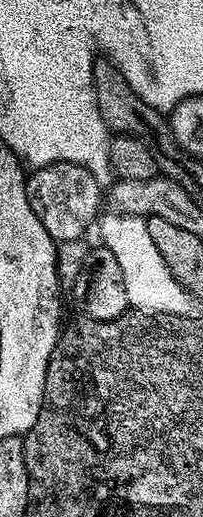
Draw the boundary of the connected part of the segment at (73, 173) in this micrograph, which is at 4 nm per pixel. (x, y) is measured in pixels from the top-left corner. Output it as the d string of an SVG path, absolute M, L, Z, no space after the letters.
M56 162L54 165L34 168L28 174L25 183L27 203L31 203L31 211L39 215L39 223L47 227L54 241L80 241L92 225L94 228L102 212L101 185L97 180L98 174L71 162Z

